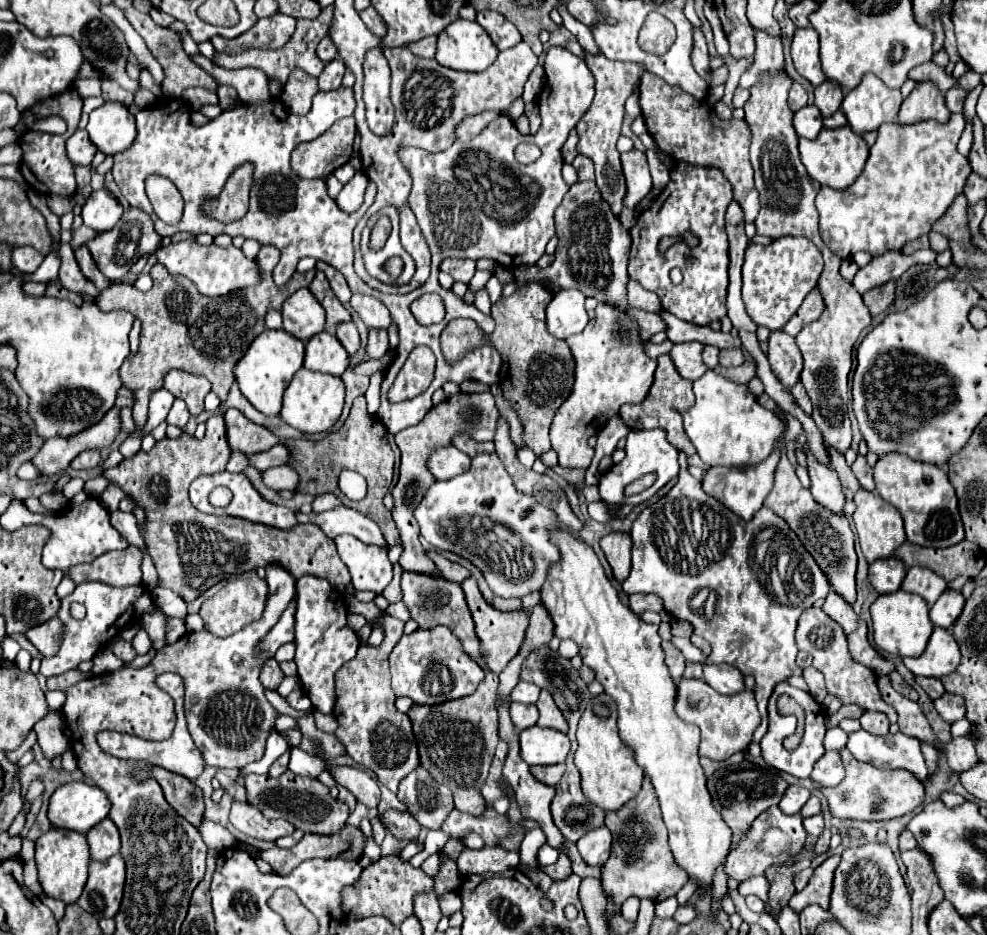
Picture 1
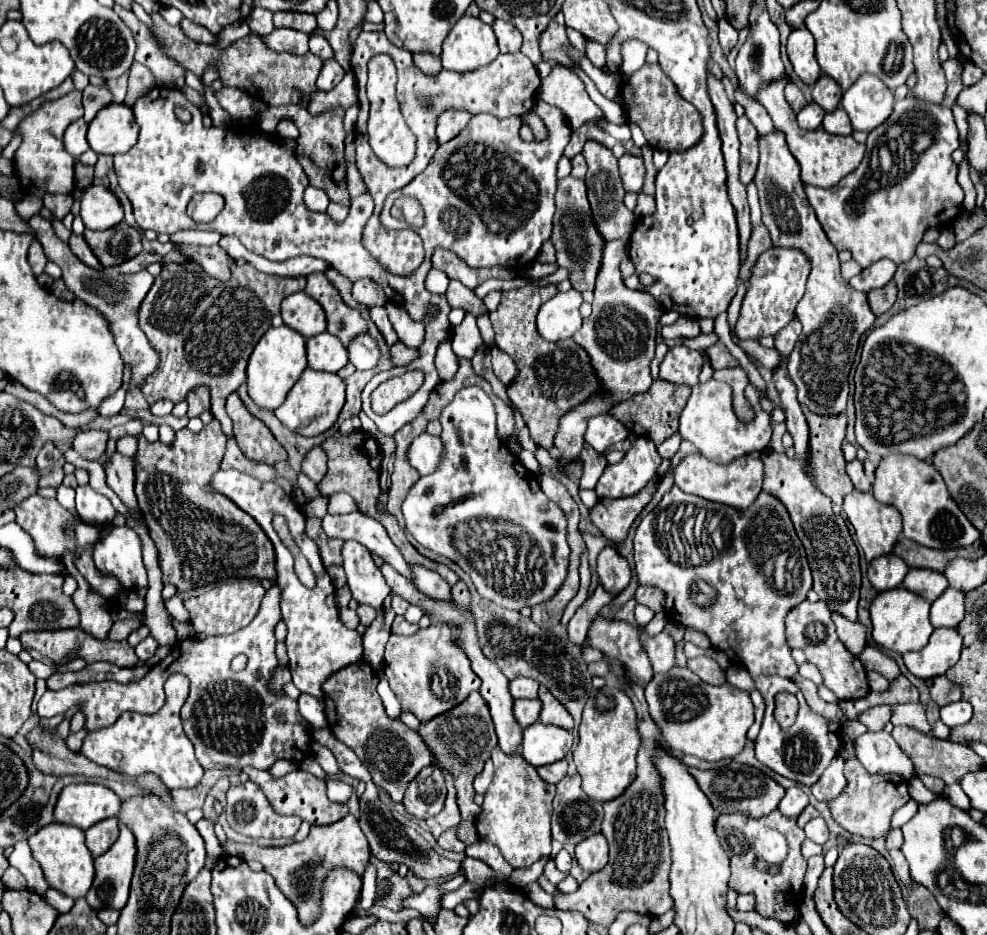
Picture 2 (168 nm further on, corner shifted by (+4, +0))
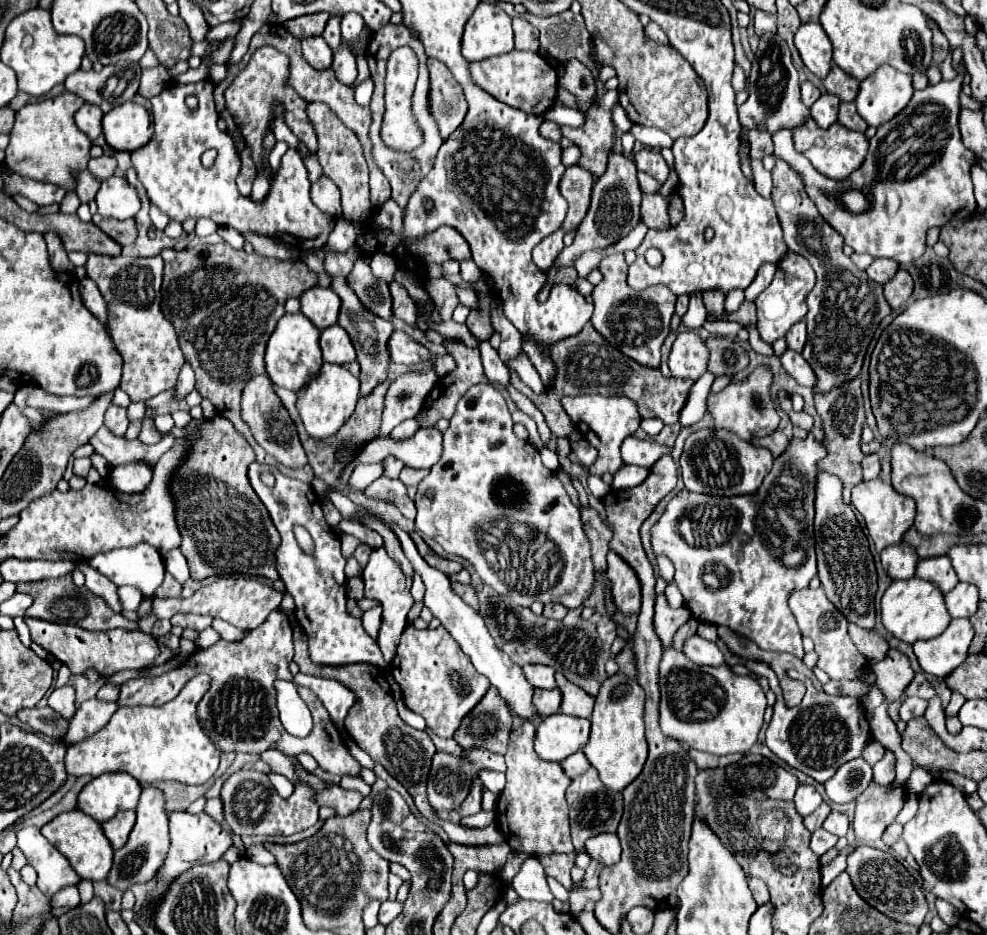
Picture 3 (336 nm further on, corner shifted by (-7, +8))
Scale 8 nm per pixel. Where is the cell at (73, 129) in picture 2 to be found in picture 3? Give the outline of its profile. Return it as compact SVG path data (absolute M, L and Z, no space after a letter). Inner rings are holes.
M84 104L76 116L76 126L90 138L90 140L96 140L100 134L102 134L102 128L100 128L100 120L102 120L102 110L94 104Z

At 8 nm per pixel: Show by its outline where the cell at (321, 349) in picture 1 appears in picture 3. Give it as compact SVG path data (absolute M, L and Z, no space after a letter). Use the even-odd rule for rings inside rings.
M338 324L322 330L320 348L322 348L326 362L346 364L346 362L356 360L356 352L354 352L354 346L352 346L348 332L342 330Z

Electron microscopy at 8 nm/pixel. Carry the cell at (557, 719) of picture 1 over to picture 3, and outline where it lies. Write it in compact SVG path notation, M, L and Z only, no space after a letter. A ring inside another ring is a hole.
M556 672L556 684L562 692L562 712L572 714L572 716L580 716L580 718L590 718L594 698L588 696L582 688L568 682L560 672Z

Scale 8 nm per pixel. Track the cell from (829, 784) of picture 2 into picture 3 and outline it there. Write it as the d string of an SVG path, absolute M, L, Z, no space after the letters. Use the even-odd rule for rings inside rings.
M864 758L850 760L838 768L838 772L824 782L826 794L836 804L846 804L856 800L858 794L866 790L872 780L872 766Z

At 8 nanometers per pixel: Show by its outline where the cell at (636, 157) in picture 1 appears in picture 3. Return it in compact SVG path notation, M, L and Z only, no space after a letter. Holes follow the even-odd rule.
M642 148L640 152L634 154L634 162L636 162L636 168L650 174L652 178L656 178L660 184L666 180L668 176L668 164L666 160L662 158L662 154L654 148Z

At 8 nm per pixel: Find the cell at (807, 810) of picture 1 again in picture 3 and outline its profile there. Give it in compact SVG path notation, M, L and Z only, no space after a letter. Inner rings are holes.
M822 802L812 814L804 816L804 826L806 826L810 832L814 832L814 830L818 830L818 828L822 826L822 822L826 820L828 814L830 814L830 806L828 806L826 802Z

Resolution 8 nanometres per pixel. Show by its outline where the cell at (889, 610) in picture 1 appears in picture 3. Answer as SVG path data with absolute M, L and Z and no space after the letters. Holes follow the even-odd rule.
M920 578L898 580L898 582L892 582L882 596L882 624L884 624L884 628L894 638L904 640L908 644L912 644L916 640L930 640L930 638L940 636L948 628L950 620L952 618L946 612L944 596L932 582L926 582Z

